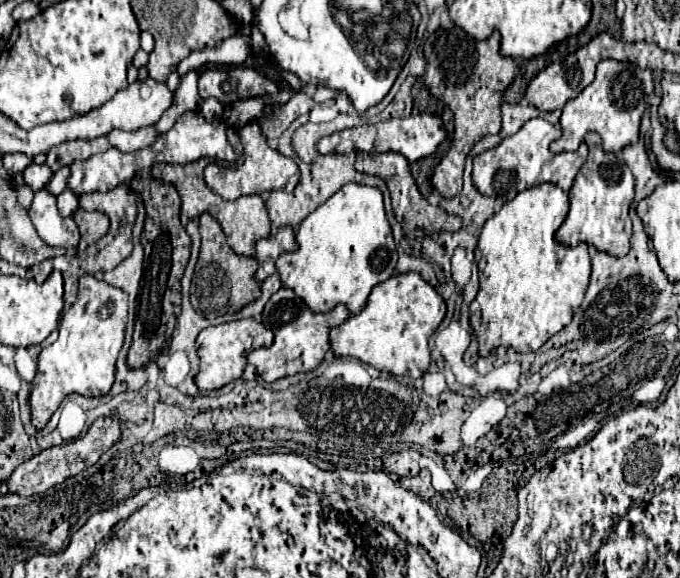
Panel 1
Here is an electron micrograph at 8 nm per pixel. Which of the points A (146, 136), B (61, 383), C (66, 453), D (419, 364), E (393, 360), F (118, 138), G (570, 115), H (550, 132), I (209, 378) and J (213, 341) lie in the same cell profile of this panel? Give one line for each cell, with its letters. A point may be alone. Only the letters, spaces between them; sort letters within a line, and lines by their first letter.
A F
B
C
D E
G
H
I J

